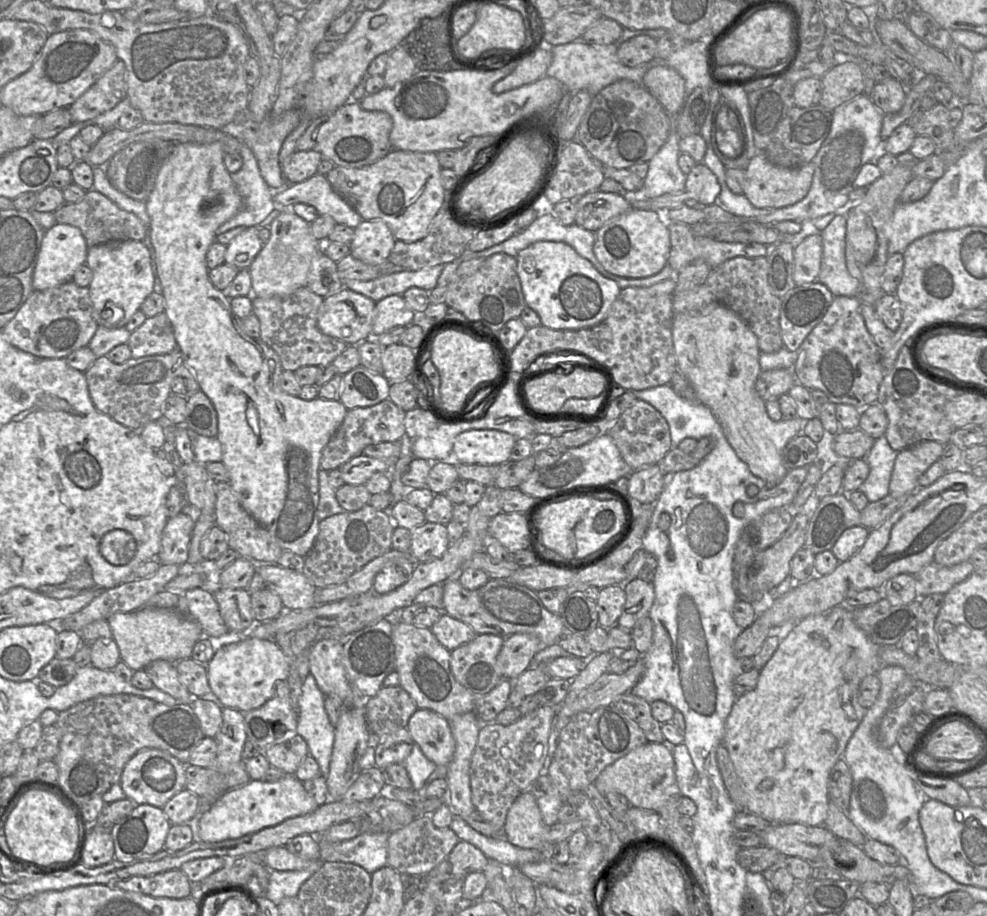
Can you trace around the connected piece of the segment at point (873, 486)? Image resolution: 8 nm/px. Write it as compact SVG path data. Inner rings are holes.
M884 435L875 439L865 457L869 466L869 475L858 488L869 502L876 502L889 494L889 484L896 457L897 452L890 447Z

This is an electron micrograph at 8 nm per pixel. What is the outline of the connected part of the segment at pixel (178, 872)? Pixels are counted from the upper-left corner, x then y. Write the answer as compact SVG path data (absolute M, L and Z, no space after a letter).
M172 869L151 876L112 879L106 885L113 889L120 888L151 897L182 899L191 896L191 882L181 869Z

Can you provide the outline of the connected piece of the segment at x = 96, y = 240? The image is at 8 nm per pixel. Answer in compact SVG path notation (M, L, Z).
M94 189L87 191L81 201L65 203L53 213L58 223L79 228L89 248L114 241L143 241L146 235L146 226L140 218L134 213L123 210L112 200Z

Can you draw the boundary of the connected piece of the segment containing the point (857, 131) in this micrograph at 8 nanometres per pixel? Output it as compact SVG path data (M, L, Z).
M865 94L840 105L832 111L830 132L811 161L814 166L812 184L807 195L799 202L773 210L770 214L752 217L757 223L773 225L782 221L802 223L822 217L843 207L854 189L853 182L862 166L874 161L881 152L881 127L884 114Z

